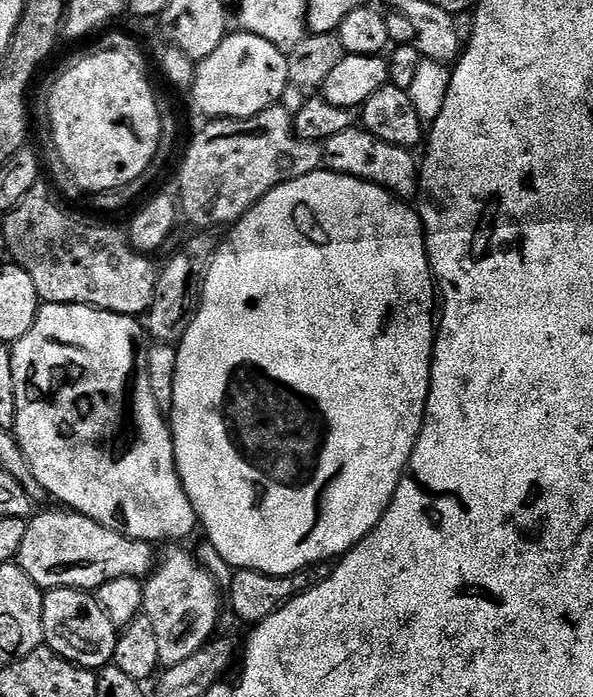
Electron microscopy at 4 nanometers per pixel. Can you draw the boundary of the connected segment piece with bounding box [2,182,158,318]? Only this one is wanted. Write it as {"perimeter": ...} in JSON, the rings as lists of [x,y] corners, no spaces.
{"perimeter":[[[41,182],[22,198],[13,212],[3,217],[2,238],[8,247],[7,255],[30,274],[34,290],[38,290],[45,304],[85,304],[91,308],[101,308],[123,316],[143,317],[154,298],[154,286],[158,275],[157,265],[152,265],[147,255],[137,252],[127,235],[108,224],[87,224],[76,216],[71,216],[64,208],[59,208],[48,193],[47,183]]]}

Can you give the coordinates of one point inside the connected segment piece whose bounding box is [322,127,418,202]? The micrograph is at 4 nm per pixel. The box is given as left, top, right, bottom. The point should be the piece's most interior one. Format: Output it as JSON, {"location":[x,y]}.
{"location":[355,152]}

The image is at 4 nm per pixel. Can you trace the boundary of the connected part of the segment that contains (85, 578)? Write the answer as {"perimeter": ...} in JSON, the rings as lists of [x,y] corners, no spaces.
{"perimeter":[[[37,511],[28,520],[22,550],[18,550],[15,558],[15,563],[40,589],[95,590],[106,582],[114,582],[114,578],[134,578],[144,582],[155,572],[158,565],[155,543],[130,538],[118,530],[94,522],[80,512],[60,511],[64,512]]]}

